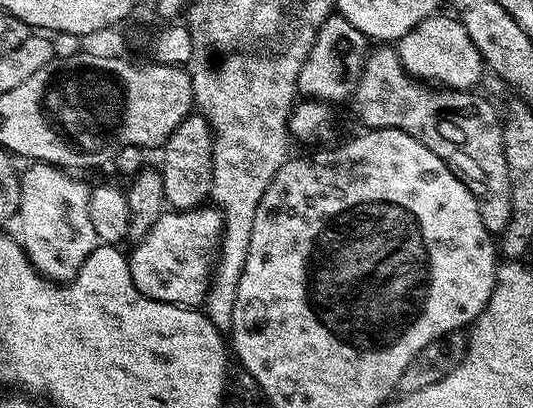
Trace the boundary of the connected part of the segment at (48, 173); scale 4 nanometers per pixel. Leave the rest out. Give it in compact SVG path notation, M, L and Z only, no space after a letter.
M30 163L25 167L20 173L20 203L16 214L16 221L22 224L21 247L43 277L68 282L100 244L88 215L91 186L77 181L74 178L77 176L56 165Z

